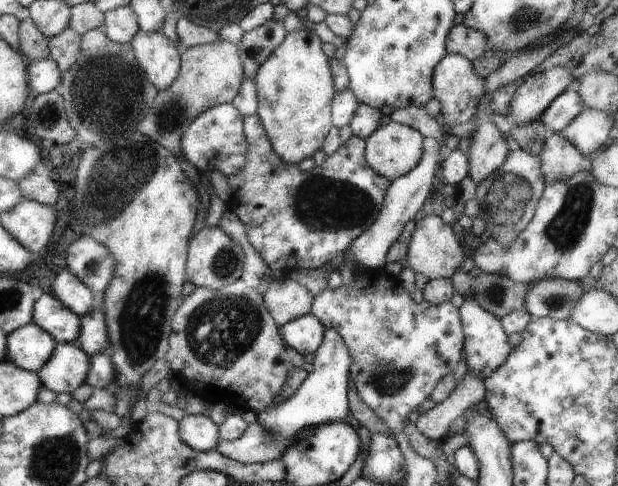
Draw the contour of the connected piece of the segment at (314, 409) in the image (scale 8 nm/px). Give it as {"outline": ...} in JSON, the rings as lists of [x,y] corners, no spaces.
{"outline":[[[326,328],[322,346],[314,353],[315,370],[309,373],[299,389],[290,397],[274,407],[257,413],[257,423],[266,434],[273,437],[293,437],[298,431],[332,421],[347,420],[349,409],[349,380],[351,359],[345,340],[334,329]]]}

